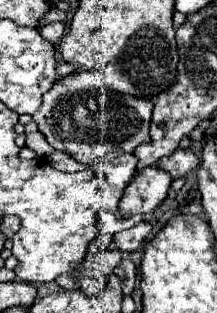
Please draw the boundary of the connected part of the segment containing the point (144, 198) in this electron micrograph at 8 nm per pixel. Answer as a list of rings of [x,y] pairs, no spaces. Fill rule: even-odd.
[[[158,166],[142,168],[124,188],[124,196],[120,200],[122,216],[130,218],[134,214],[150,214],[160,202],[164,202],[170,184],[172,176],[166,170]]]

